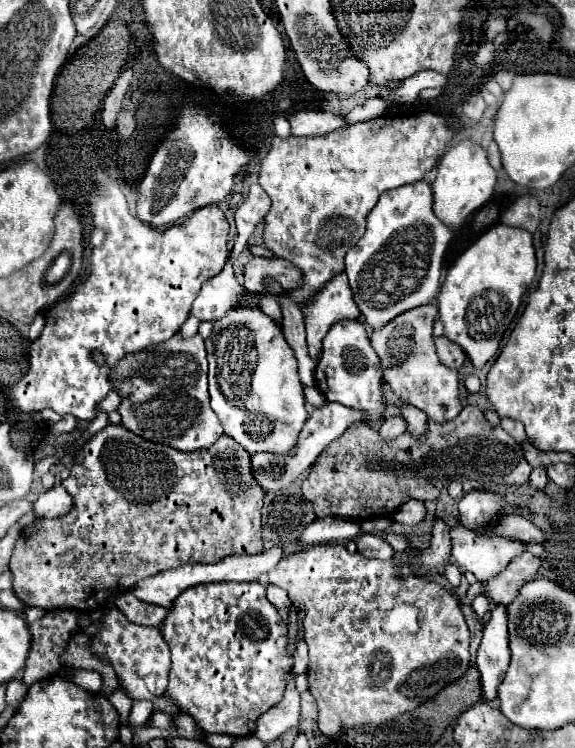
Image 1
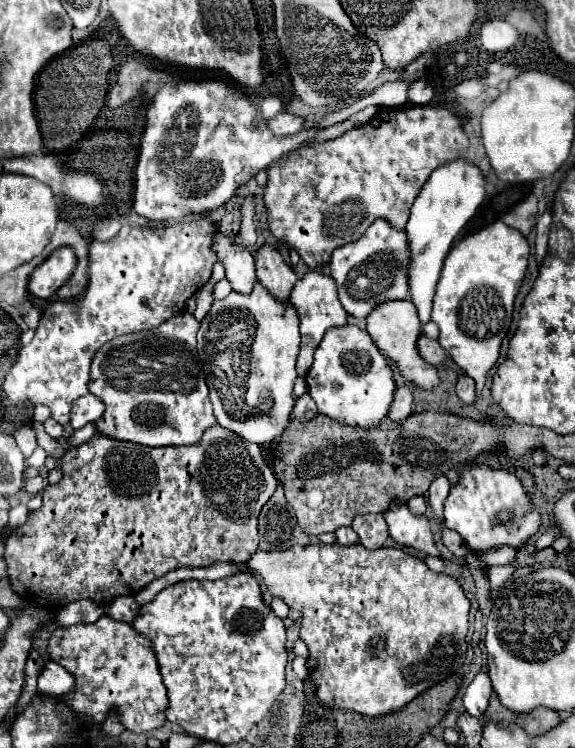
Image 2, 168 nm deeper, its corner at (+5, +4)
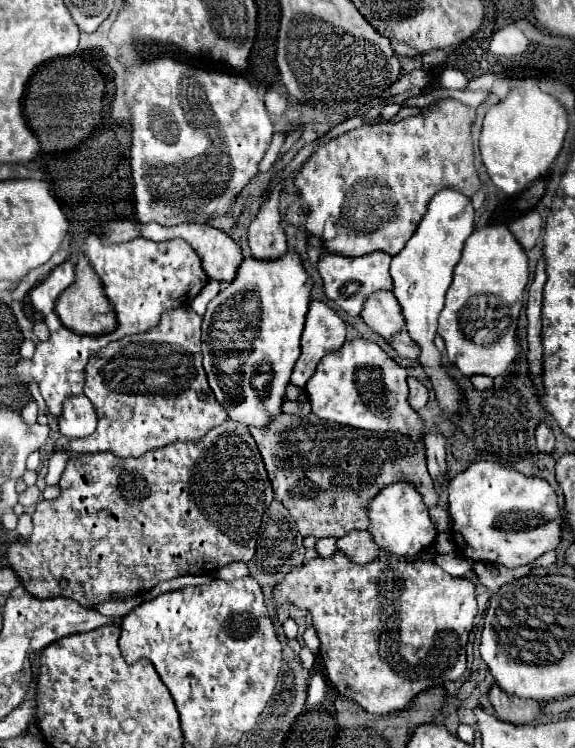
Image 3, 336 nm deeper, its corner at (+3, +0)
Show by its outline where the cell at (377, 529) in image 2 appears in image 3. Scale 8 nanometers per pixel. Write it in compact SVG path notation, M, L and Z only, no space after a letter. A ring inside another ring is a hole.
M353 530L337 540L337 552L347 552L353 562L365 564L377 558L379 548L375 548L375 542L367 530Z

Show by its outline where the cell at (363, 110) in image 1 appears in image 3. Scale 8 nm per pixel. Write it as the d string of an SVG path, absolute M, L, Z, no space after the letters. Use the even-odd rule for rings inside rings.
M171 56L153 58L143 64L131 64L125 72L125 102L131 112L131 128L133 128L133 140L131 140L131 176L135 182L133 196L135 196L135 210L137 210L137 222L149 224L157 222L163 226L175 226L183 222L209 222L213 218L225 216L239 192L249 184L249 180L257 174L257 166L267 152L271 138L273 138L273 124L269 118L269 112L265 108L265 102L257 94L257 86L253 86L249 80L245 80L241 74L225 74L225 72L209 72L195 68L191 64L179 62Z

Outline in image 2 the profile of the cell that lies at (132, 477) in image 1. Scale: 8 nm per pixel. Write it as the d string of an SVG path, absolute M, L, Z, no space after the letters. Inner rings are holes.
M211 426L199 444L193 446L163 446L163 448L149 448L149 446L139 446L133 442L123 442L123 440L113 440L103 434L95 434L89 442L75 446L67 450L61 458L61 468L63 468L63 478L57 484L49 484L47 490L43 490L43 506L27 516L25 526L15 528L7 542L5 542L5 562L7 562L7 574L9 582L15 594L23 598L23 602L33 604L37 608L61 608L63 604L77 602L77 600L93 600L99 606L109 606L115 596L125 596L125 594L137 594L141 588L145 588L149 582L155 578L165 576L169 570L181 568L181 566L211 566L213 562L225 560L225 562L235 562L235 564L245 564L253 552L259 546L259 534L257 534L257 516L263 508L263 504L273 496L277 488L277 480L273 470L265 464L263 452L257 444L241 440L241 436L229 432L227 428Z

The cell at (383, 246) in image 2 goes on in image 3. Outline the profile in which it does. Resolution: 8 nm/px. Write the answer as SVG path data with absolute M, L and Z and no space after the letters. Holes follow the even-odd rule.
M323 252L317 268L323 278L323 292L329 300L333 300L341 310L345 310L349 316L359 316L363 308L363 300L373 290L391 290L391 276L389 276L389 264L391 256L385 252L373 252L367 256L341 256L333 252Z

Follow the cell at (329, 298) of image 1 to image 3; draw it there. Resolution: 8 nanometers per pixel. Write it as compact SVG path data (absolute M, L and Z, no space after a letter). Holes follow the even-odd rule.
M311 302L301 336L301 356L291 374L291 384L305 388L319 360L345 342L345 322L323 302Z

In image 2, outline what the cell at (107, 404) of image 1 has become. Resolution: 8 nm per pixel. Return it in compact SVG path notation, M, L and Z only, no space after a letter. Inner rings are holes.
M93 394L81 396L77 402L73 403L70 425L77 430L81 426L85 426L87 422L97 422L97 418L101 416L103 410L105 410L105 404L101 404L101 400L97 400L97 396L93 396Z

